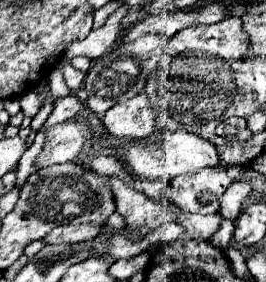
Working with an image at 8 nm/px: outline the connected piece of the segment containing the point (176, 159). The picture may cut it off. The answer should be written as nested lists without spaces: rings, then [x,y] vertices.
[[[175,131],[175,133],[159,133],[157,137],[149,139],[153,147],[141,147],[133,145],[125,151],[125,167],[131,175],[139,179],[175,179],[177,175],[193,175],[203,167],[217,167],[219,165],[219,151],[213,143],[205,141],[199,135],[187,133],[187,131]]]

